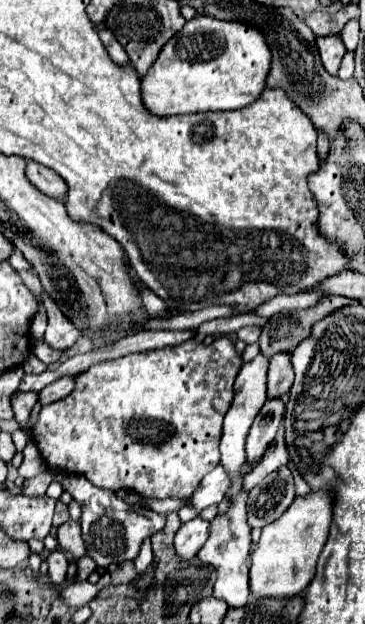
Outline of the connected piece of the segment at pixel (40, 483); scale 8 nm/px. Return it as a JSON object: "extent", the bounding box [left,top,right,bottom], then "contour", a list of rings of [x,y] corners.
{"extent":[22,471,54,497],"contour":[[[42,471],[40,475],[36,475],[36,477],[32,477],[32,479],[26,479],[26,483],[24,483],[24,487],[22,487],[22,493],[24,493],[26,497],[42,497],[42,495],[46,493],[52,477],[54,477],[54,475],[52,475],[50,471]]]}

